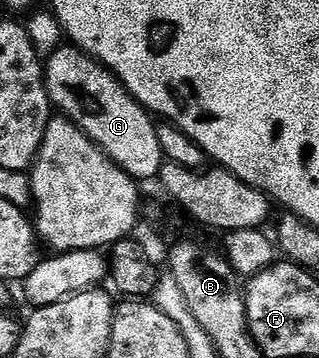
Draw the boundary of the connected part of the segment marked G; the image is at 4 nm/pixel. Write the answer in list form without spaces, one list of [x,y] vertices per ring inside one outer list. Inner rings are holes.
[[[60,46],[46,57],[43,81],[52,105],[136,182],[154,181],[165,157],[157,142],[156,121],[138,104],[119,77],[104,64],[74,46]]]

